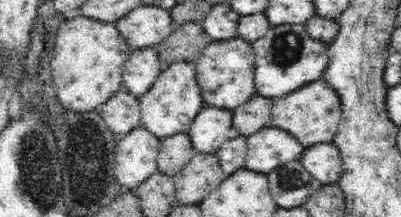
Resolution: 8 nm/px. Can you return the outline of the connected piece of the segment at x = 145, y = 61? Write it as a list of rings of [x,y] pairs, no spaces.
[[[152,47],[135,50],[122,65],[123,90],[139,99],[154,86],[160,73],[158,57]]]

